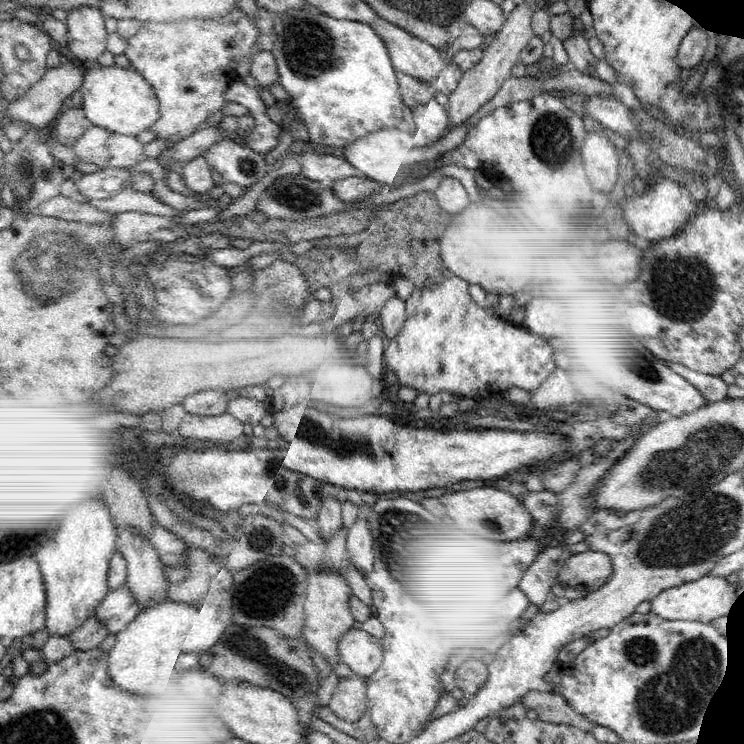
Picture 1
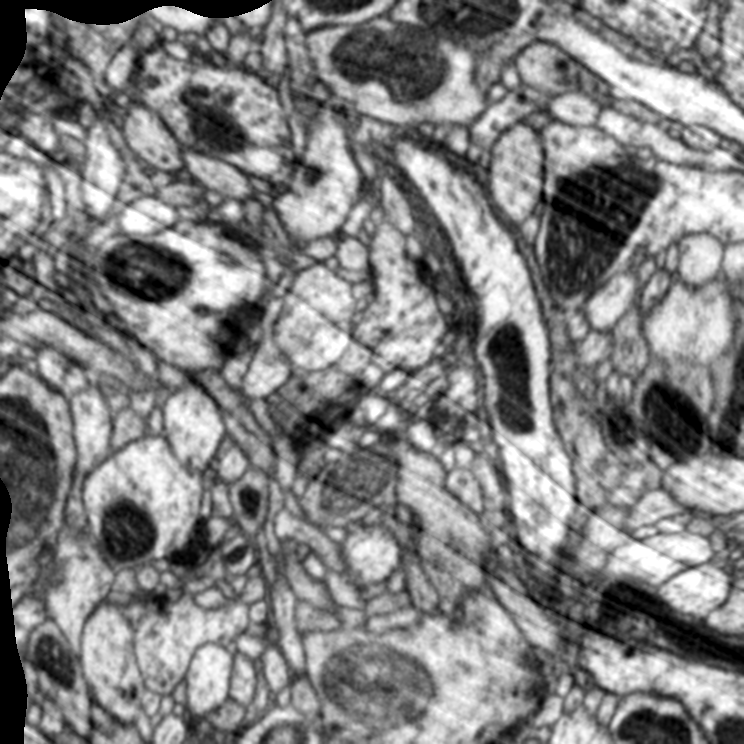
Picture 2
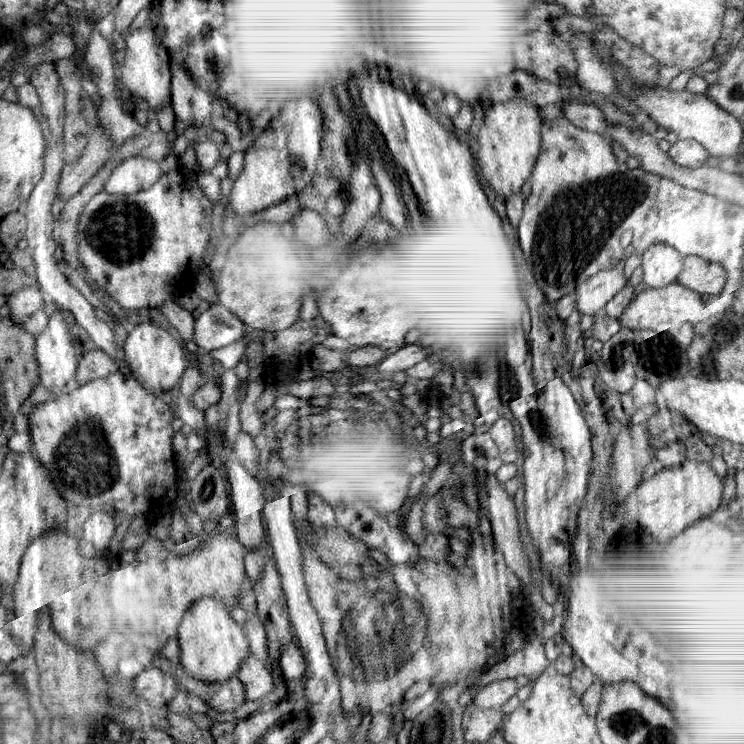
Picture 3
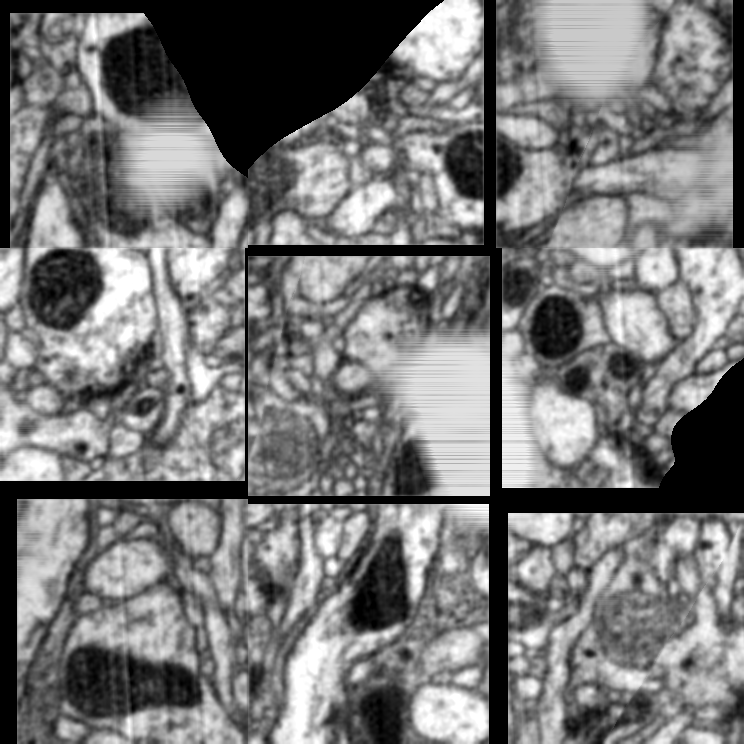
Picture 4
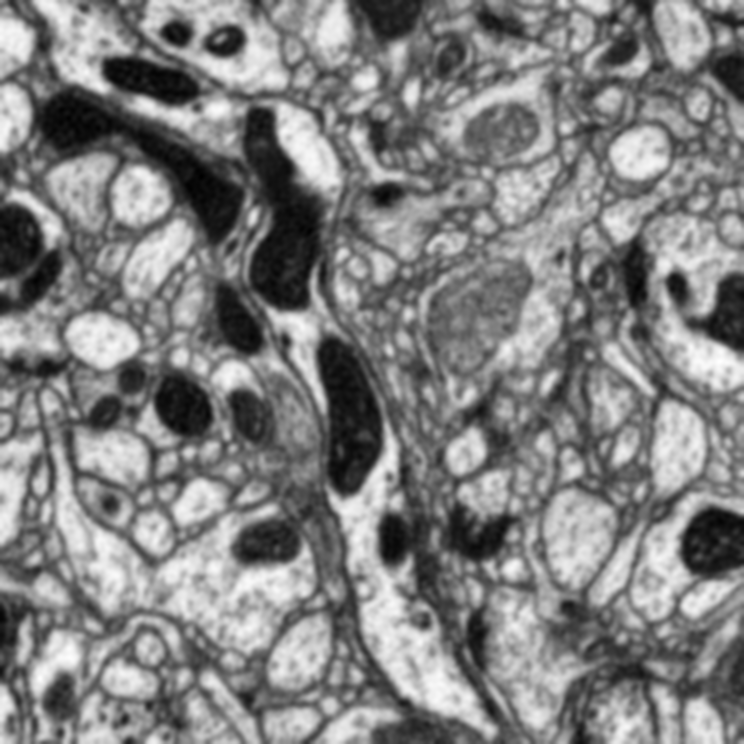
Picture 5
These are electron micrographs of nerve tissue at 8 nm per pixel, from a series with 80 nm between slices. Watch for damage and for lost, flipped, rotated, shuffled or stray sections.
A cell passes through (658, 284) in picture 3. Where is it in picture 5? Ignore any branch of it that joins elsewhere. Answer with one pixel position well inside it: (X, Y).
(151, 531)

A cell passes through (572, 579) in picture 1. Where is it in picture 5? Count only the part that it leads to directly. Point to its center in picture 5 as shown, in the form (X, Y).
(283, 727)

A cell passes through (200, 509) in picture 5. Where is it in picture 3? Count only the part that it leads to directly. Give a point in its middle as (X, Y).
(592, 295)

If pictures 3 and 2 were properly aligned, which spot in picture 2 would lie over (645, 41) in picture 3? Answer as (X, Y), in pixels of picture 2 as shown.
(633, 29)

